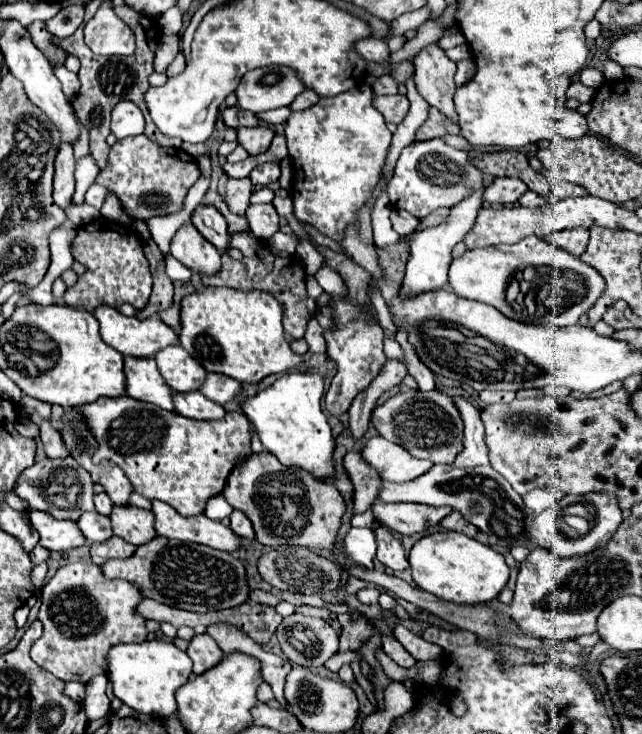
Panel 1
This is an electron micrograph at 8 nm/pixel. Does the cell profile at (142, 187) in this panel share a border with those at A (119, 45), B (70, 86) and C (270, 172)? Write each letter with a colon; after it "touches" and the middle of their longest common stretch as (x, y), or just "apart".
A: apart
B: apart
C: apart

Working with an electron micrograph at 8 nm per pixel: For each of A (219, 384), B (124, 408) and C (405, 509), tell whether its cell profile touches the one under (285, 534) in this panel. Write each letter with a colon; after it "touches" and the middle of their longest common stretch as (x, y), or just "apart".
A: apart
B: touches (233, 469)
C: apart

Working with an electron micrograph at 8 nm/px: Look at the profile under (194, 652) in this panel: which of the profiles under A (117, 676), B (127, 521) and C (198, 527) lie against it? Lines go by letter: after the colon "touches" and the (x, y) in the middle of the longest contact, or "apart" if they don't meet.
A: touches (192, 662)
B: apart
C: apart

